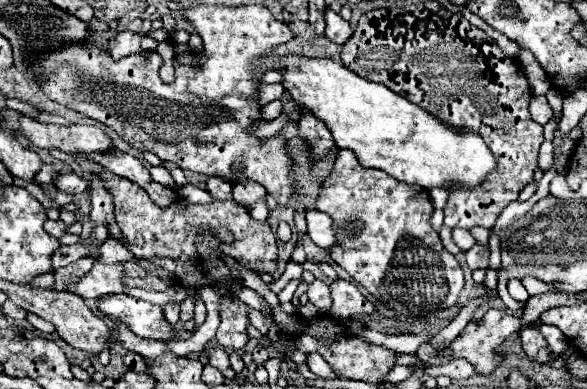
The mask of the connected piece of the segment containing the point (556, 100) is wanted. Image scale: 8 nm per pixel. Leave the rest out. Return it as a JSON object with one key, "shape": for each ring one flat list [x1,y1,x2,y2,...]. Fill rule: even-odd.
{"shape":[[550,88,546,94,547,101,552,107,554,113,558,114,559,117,562,115,562,103,563,97,554,88]]}

